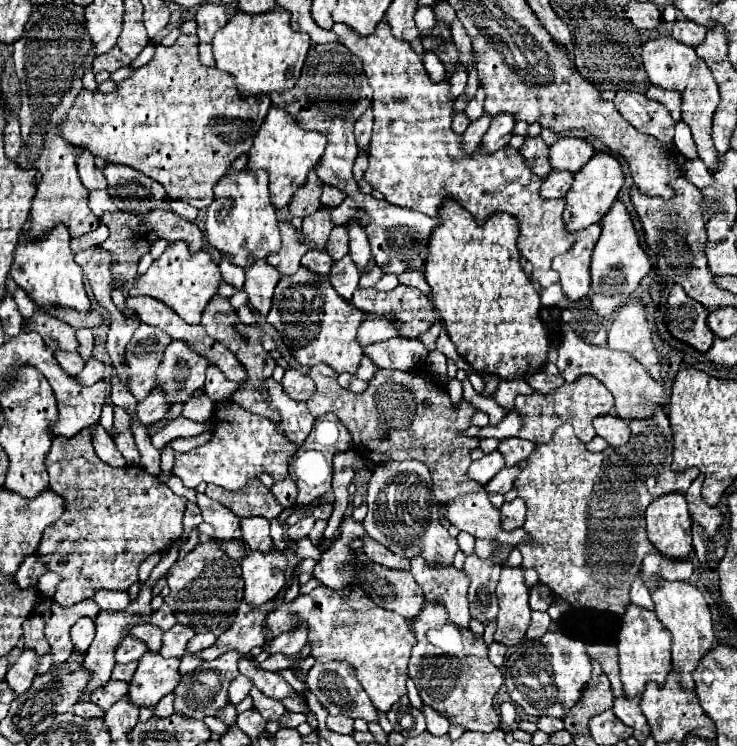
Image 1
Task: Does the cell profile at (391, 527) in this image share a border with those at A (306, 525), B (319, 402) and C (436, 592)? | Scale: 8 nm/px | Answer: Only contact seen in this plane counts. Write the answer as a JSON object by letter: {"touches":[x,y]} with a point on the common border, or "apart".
{"A":"apart","B":{"touches":[425,465]},"C":{"touches":[429,562]}}

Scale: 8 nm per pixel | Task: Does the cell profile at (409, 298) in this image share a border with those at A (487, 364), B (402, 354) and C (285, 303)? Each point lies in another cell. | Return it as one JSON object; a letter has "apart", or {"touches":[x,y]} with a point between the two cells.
{"A":{"touches":[435,309]},"B":{"touches":[408,337]},"C":{"touches":[358,307]}}

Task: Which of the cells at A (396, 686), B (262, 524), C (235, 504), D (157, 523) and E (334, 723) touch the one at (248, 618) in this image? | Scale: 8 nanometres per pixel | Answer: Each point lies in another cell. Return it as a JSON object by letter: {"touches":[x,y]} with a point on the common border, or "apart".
{"A":{"touches":[268,613]},"B":"apart","C":"apart","D":"apart","E":"apart"}

